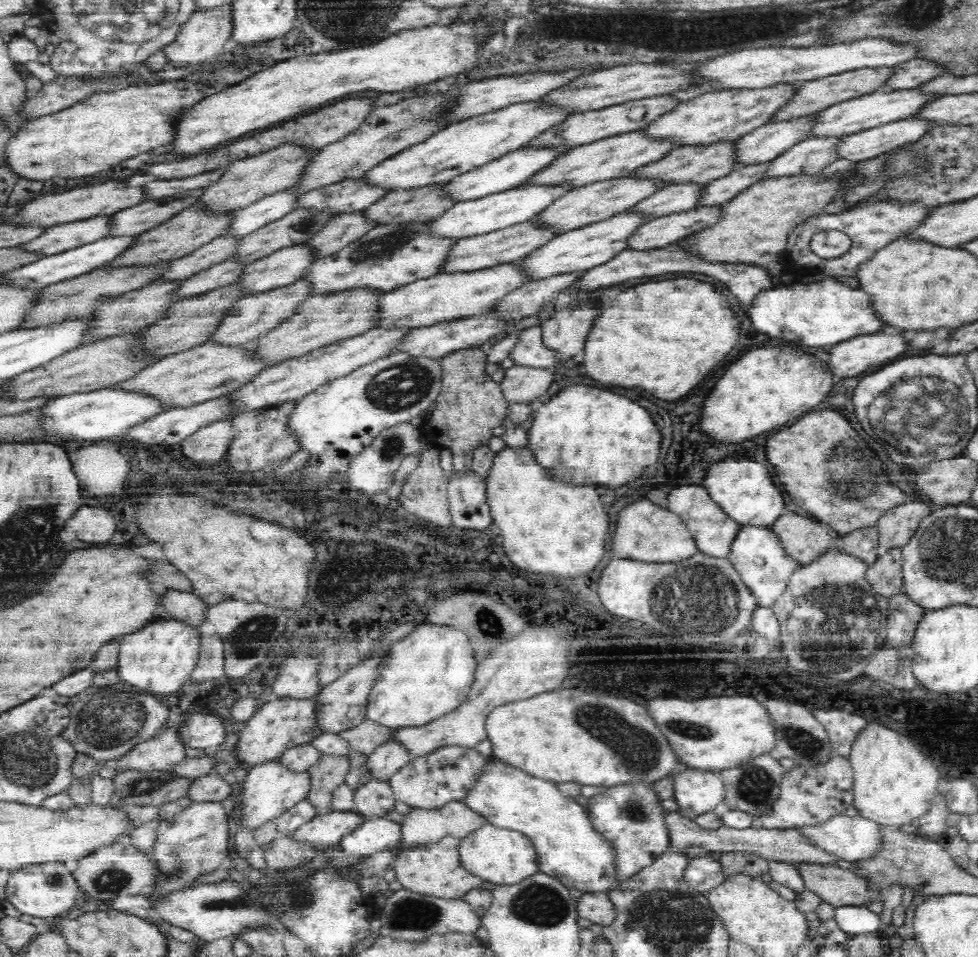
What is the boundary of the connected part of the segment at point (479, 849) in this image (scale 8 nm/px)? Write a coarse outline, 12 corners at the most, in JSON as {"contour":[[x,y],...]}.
{"contour":[[489,823],[462,838],[460,860],[485,882],[540,872],[526,834]]}

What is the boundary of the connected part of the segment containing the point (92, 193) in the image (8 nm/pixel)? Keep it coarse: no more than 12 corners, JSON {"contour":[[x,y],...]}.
{"contour":[[107,180],[26,204],[16,222],[59,225],[148,200],[148,187]]}

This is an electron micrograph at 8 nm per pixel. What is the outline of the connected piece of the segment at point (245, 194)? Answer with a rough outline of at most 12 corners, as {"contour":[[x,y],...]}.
{"contour":[[284,143],[233,162],[198,202],[246,208],[296,185],[321,148]]}

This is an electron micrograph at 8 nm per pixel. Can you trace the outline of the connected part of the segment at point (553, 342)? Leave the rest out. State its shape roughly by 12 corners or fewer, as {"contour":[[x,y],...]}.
{"contour":[[564,309],[543,318],[539,328],[556,364],[582,352],[596,312]]}

